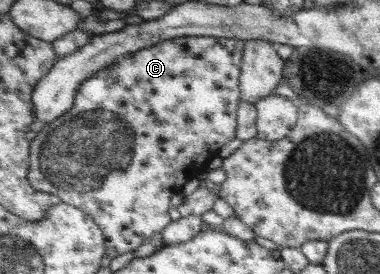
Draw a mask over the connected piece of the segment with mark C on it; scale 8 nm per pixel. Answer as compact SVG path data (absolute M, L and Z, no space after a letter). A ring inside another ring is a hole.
M176 37L160 41L156 46L145 47L125 59L117 59L111 65L107 65L105 69L99 69L93 73L93 77L81 83L73 109L55 121L45 124L31 141L29 181L32 182L35 189L55 194L61 197L61 201L77 206L93 217L93 220L104 231L104 237L107 239L106 255L109 258L120 257L124 253L134 253L140 245L146 243L157 233L161 234L172 223L167 212L173 207L170 203L171 197L173 197L173 193L180 193L183 185L193 179L193 163L199 167L197 171L203 171L203 163L207 163L207 159L215 157L217 149L235 137L236 109L240 105L241 95L240 64L243 63L243 49L244 42L235 38Z

